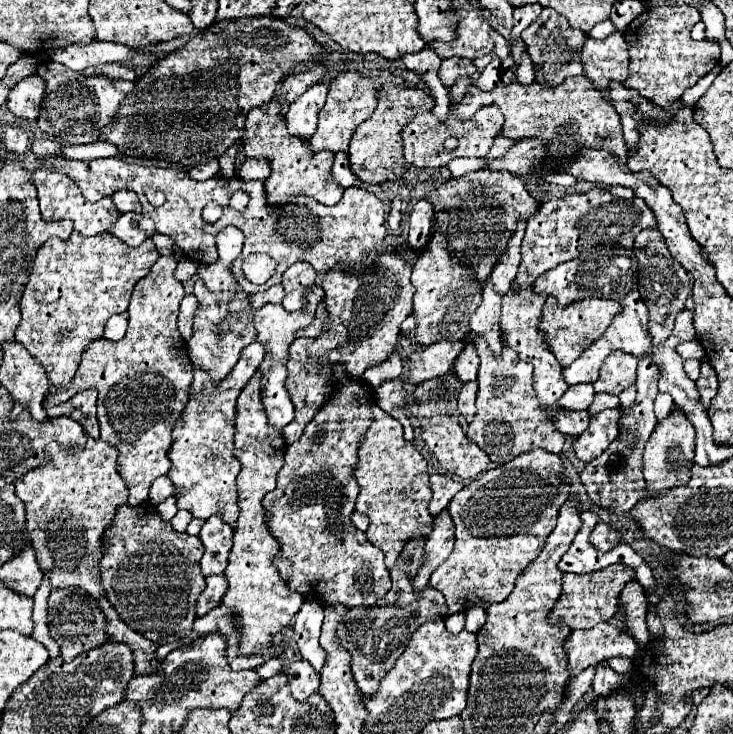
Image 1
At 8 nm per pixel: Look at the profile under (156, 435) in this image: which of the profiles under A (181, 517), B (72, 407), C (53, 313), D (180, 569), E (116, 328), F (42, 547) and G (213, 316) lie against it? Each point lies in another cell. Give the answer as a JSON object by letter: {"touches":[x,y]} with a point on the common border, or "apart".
{"A":"apart","B":{"touches":[96,405]},"C":{"touches":[79,364]},"D":{"touches":[137,504]},"E":{"touches":[125,331]},"F":{"touches":[118,466]},"G":{"touches":[188,354]}}

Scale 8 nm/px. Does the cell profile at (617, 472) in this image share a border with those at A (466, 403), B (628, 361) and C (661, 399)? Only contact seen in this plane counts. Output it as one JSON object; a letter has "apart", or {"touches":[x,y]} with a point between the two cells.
{"A":"apart","B":{"touches":[636,371]},"C":{"touches":[653,407]}}

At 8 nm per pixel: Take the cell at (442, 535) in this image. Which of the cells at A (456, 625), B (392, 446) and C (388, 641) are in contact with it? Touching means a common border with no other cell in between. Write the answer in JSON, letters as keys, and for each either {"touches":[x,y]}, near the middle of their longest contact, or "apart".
{"A":"apart","B":{"touches":[432,526]},"C":{"touches":[418,571]}}

